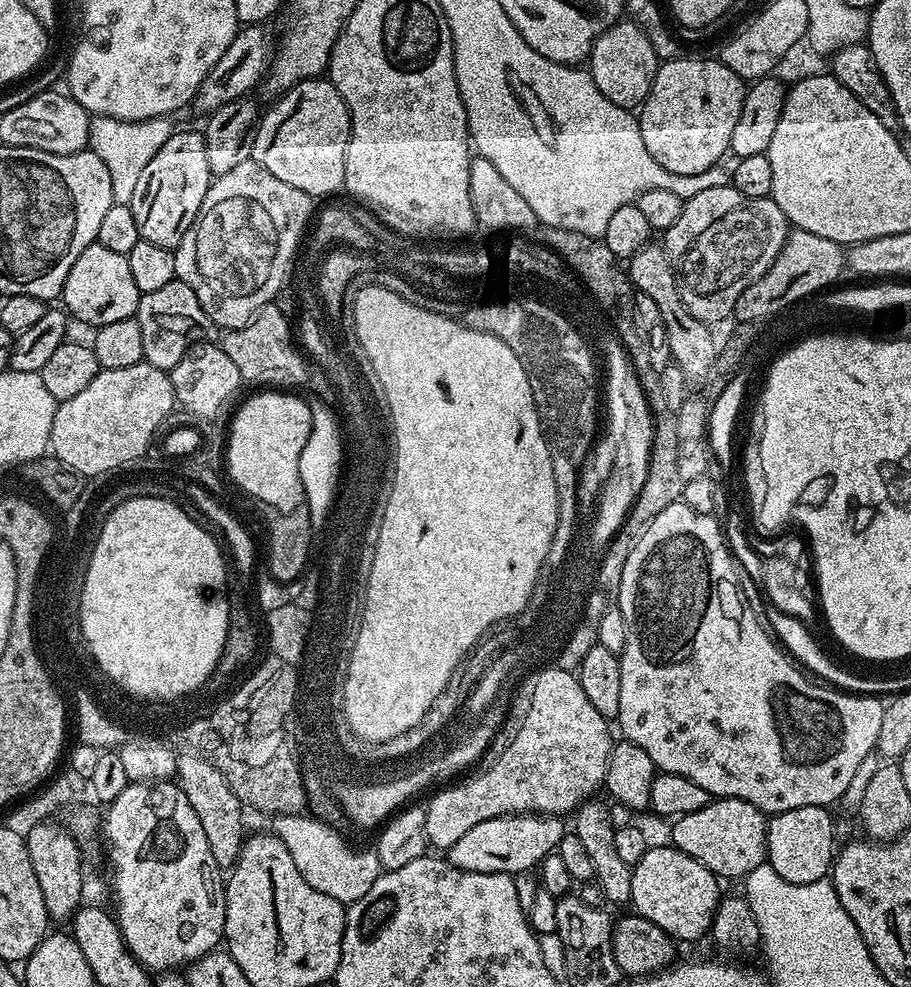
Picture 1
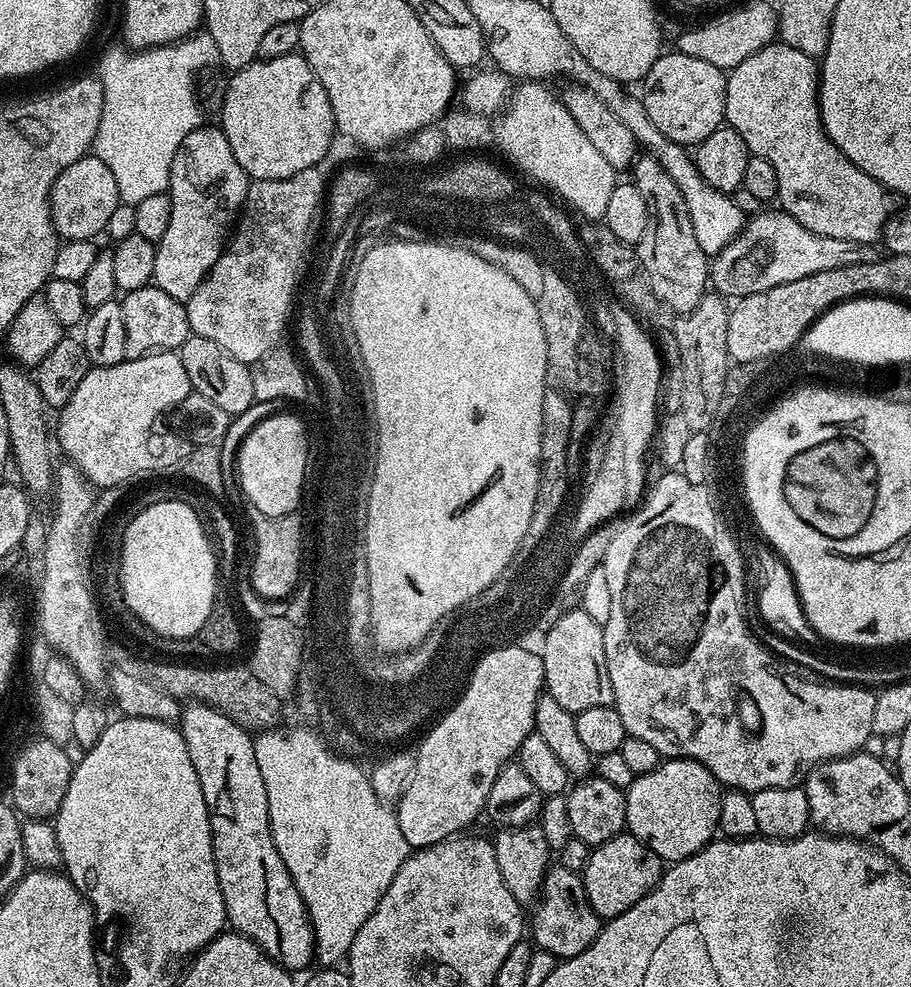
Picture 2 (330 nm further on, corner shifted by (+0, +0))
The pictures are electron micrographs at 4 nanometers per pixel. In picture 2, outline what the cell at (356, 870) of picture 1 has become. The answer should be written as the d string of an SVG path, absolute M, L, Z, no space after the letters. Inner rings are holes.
M275 726L261 731L254 739L254 758L258 758L258 766L262 770L262 782L266 782L270 830L274 838L274 846L278 846L278 854L282 854L282 862L286 862L286 870L290 870L290 878L308 911L308 917L312 923L312 933L316 939L315 963L320 966L336 966L347 957L350 946L354 942L354 934L358 934L362 922L366 922L366 918L370 918L370 914L374 914L382 894L386 894L386 886L390 886L390 882L394 882L394 874L398 874L402 862L406 862L406 858L410 855L410 849L402 834L402 826L398 826L395 811L385 801L380 800L378 794L374 794L369 773L365 769L363 772L356 760L347 760L346 757L333 752L325 744L323 735L319 731L311 732L308 728L282 727Z

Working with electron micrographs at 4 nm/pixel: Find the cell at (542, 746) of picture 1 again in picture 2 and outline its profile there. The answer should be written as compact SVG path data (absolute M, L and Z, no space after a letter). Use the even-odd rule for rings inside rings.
M513 642L484 652L475 661L462 691L451 707L424 732L429 731L420 749L414 752L416 769L394 808L398 826L402 826L402 834L409 849L429 848L471 829L468 827L487 809L490 786L494 786L498 770L502 770L519 753L525 738L533 735L536 726L534 710L545 691L544 658L518 645Z

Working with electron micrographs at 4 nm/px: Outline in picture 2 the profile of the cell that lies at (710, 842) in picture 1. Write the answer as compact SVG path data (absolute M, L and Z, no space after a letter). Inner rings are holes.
M668 758L649 773L633 779L624 793L626 828L665 862L698 854L717 835L720 827L722 785L696 760Z

